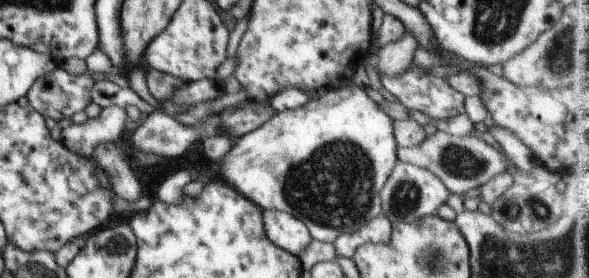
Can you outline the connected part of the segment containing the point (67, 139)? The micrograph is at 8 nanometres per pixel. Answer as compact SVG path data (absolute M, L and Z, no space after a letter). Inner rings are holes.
M123 107L102 108L98 117L88 118L85 123L64 123L61 141L70 151L90 158L100 142L119 143L125 135L124 125L128 120Z

